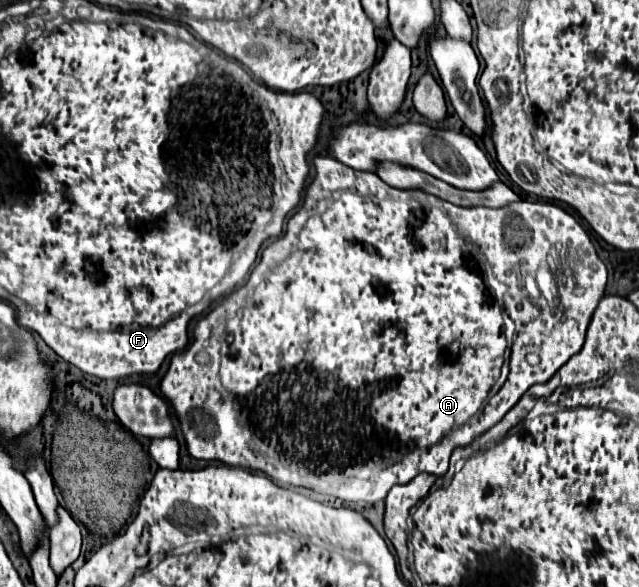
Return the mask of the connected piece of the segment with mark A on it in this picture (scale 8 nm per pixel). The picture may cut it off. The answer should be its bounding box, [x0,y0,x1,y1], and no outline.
[162,158,608,504]

